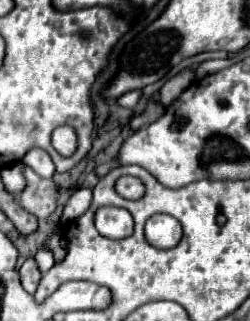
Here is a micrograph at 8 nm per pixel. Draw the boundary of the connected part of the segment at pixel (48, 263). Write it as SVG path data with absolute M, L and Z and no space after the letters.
M42 249L42 251L38 251L34 259L36 259L36 263L38 263L38 269L40 269L40 273L46 273L46 271L48 271L48 269L54 265L54 259L52 259L52 255L50 255L48 251L44 251L44 249Z

